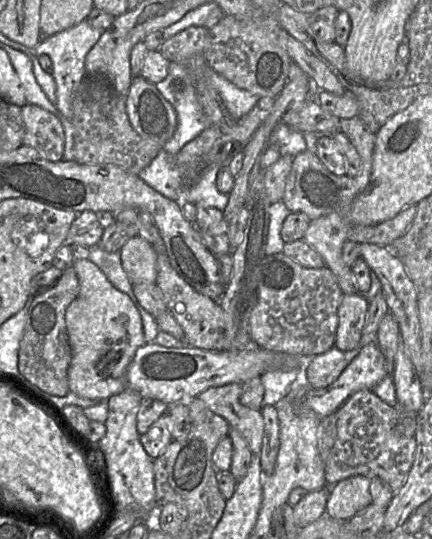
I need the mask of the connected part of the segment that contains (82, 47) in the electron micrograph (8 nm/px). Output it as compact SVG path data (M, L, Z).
M87 20L40 40L32 49L36 56L48 55L53 62L52 77L56 83L56 108L68 119L72 118L72 100L82 80L86 77L85 58L100 39L103 32L91 26Z

